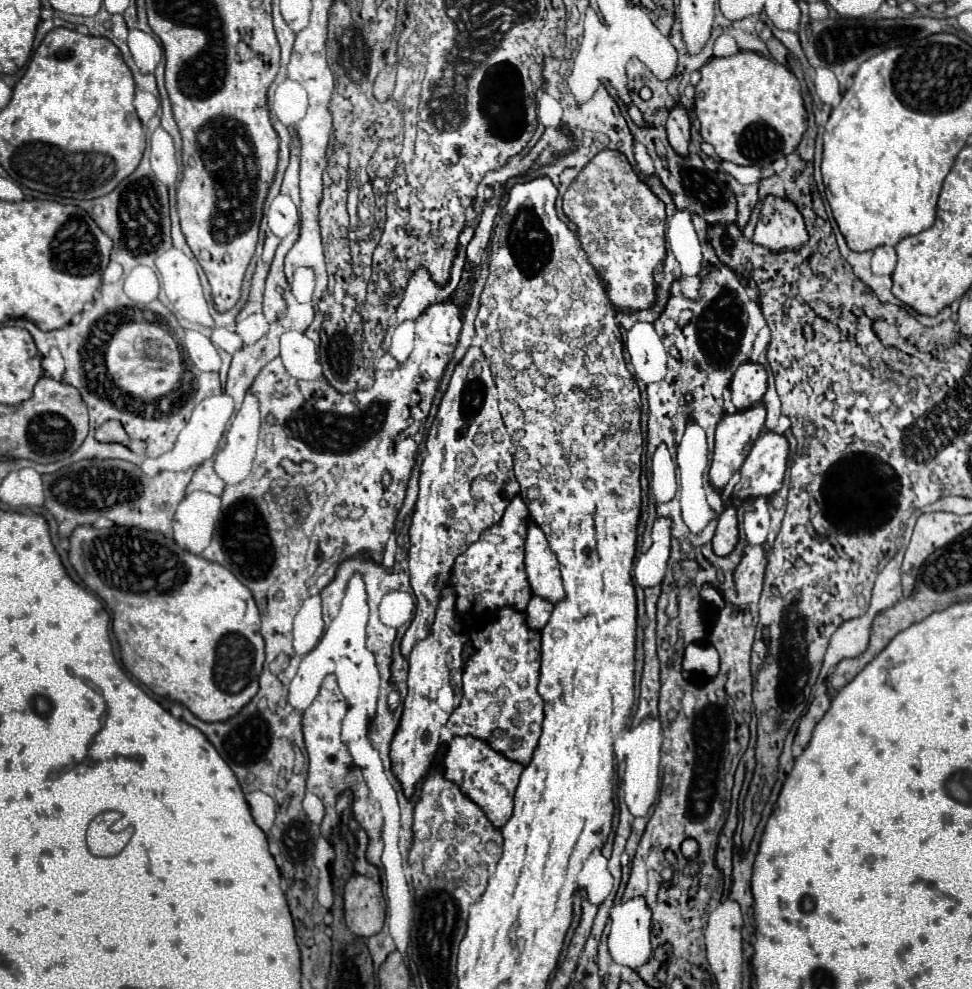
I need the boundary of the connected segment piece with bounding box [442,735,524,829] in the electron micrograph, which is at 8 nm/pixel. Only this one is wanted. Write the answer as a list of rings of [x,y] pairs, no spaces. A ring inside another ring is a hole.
[[[454,737],[448,743],[448,751],[442,759],[442,771],[444,779],[456,783],[460,791],[472,799],[484,815],[490,819],[490,823],[496,829],[502,829],[512,815],[512,797],[518,785],[518,777],[522,773],[524,765],[504,757],[502,753],[494,751],[486,741],[480,741],[476,737]]]

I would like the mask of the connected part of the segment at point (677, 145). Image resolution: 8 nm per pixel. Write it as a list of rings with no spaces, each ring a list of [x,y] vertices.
[[[676,105],[666,121],[666,133],[672,149],[680,155],[688,153],[688,143],[690,143],[690,121],[688,121],[688,111],[684,105]]]

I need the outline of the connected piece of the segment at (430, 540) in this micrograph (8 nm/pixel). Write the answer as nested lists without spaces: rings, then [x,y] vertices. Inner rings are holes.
[[[470,347],[452,373],[448,391],[428,431],[426,457],[420,467],[420,493],[408,531],[410,585],[416,595],[416,613],[402,637],[400,651],[404,657],[410,655],[418,641],[430,635],[454,559],[478,541],[482,531],[496,525],[512,497],[518,495],[520,485],[512,471],[510,445],[512,441],[498,411],[490,365],[482,349]]]

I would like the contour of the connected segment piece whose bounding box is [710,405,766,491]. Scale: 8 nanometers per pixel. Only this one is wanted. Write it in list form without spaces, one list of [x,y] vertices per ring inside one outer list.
[[[756,405],[746,411],[738,411],[734,415],[724,415],[720,425],[716,427],[716,445],[714,445],[714,455],[712,455],[712,465],[710,465],[710,483],[714,489],[724,489],[730,477],[742,467],[744,459],[748,457],[754,441],[760,437],[762,427],[766,419],[766,409],[764,405]]]

